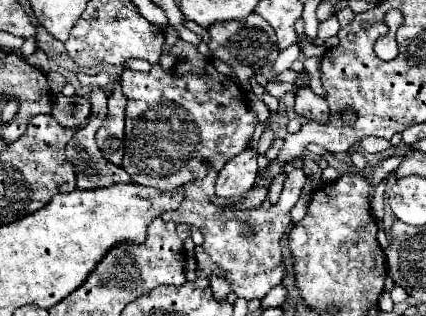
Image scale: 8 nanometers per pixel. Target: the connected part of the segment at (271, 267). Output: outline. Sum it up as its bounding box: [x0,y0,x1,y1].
[161,168,305,300]

